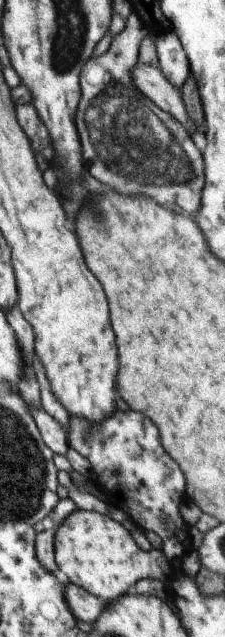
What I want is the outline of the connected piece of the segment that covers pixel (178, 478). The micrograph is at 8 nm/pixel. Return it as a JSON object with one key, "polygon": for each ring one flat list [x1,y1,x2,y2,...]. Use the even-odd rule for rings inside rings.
{"polygon":[[115,411,115,415,101,423,91,423,89,419,71,417,69,415,69,431,67,433,70,447,78,451,91,462,91,477,106,497,107,503,121,509,129,516,131,521,143,531,153,531,161,537,162,552,172,563,174,559,185,557,189,548,189,525,181,517,180,508,186,496,185,477,179,465,167,455,161,445,157,427,137,411]]}

